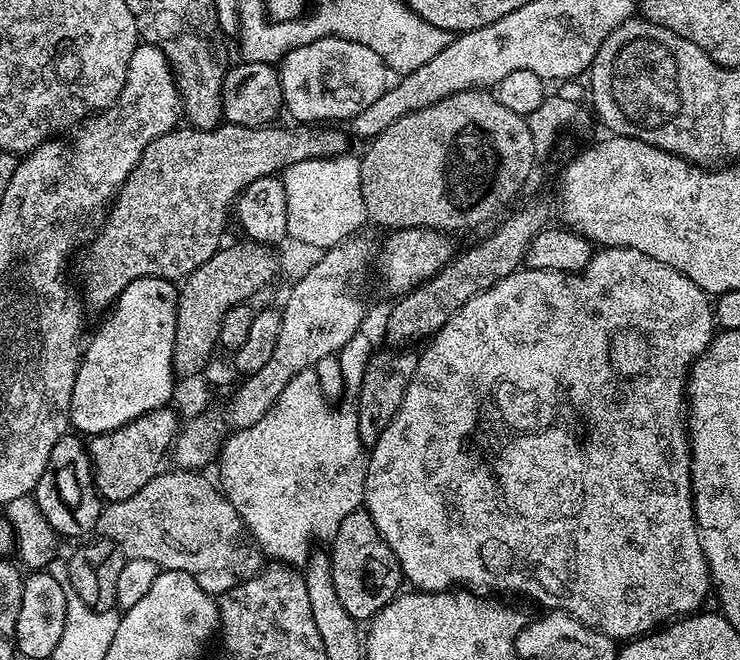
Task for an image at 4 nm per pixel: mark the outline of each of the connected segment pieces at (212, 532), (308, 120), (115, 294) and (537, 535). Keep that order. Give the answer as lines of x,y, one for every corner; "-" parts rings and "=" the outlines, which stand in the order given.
168,470
161,471
160,475
156,476
150,482
146,482
146,486
142,486
138,490
138,494
134,494
125,500
113,500
101,511
98,522
96,523
95,531
99,533
103,539
109,540
117,544
122,550
125,561
130,559
145,559
157,564
160,570
167,570
170,572
189,572
191,576
200,578
203,577
203,572
224,572
231,564
240,564
240,576
247,578
253,575
254,567
252,568
252,556
248,553
248,548
244,545
243,536
246,536
246,529
240,515
234,510
234,506
228,501
227,496
215,483
211,484
210,481
196,470
=
327,36
290,50
290,54
279,61
278,71
286,112
296,119
293,121
308,126
317,122
351,121
353,116
362,114
366,106
378,102
390,86
390,69
370,46
337,36
=
227,122
221,123
219,126
214,128
194,128
191,126
177,126
172,129
171,132
167,132
166,134
162,134
158,138
154,138
154,142
150,142
150,146
146,146
146,150
142,154
142,158
138,162
138,166
133,170
133,172
128,175
126,178
126,182
121,186
120,191
116,193
110,207
107,209
106,215
103,217
104,225
100,228
100,233
96,236
96,241
92,244
92,265
88,268
88,300
86,296
86,304
89,309
92,308
104,308
103,310
111,309
112,305
116,303
116,299
122,294
122,290
126,290
126,286
130,286
130,282
134,282
138,278
146,278
147,276
162,276
165,278
171,277
173,274
172,268
180,268
179,275
181,277
189,276
194,270
198,270
198,266
202,266
202,262
206,262
210,257
214,255
214,253
222,247
222,241
220,240
224,236
224,223
227,222
228,216
230,220
230,213
233,211
234,205
240,195
241,192
244,191
244,187
248,185
250,182
254,182
258,178
262,178
263,176
270,176
273,174
283,173
284,169
288,168
294,162
306,162
307,160
333,160
336,156
344,156
347,153
348,148
348,140
349,137
346,135
344,137
343,127
340,126
292,126
296,128
288,129
288,128
276,128
277,126
265,126
262,128
247,128
246,126
242,126
241,124
229,124
=
601,247
593,251
590,262
578,273
551,272
550,270
534,270
525,267
523,270
512,272
506,278
502,278
494,286
490,286
485,292
479,292
466,306
462,306
423,345
424,352
419,353
420,361
416,367
414,378
406,390
406,398
402,398
402,406
398,414
386,426
382,438
378,438
376,444
371,445
370,455
367,457
368,473
365,475
365,494
363,507
370,514
374,526
382,534
382,538
394,550
394,554
400,563
400,570
405,581
408,580
413,589
421,592
446,592
457,586
467,586
472,590
484,590
489,588
492,592
521,592
532,600
537,600
544,610
559,610
567,612
569,616
578,618
586,626
606,634
617,642
628,642
633,638
639,638
653,630
659,629
665,622
675,621
689,614
695,613
701,607
700,603
710,596
710,577
708,575
708,563
706,554
702,554
702,546
696,529
696,515
692,505
692,451
688,445
688,425
686,423
686,381
692,363
697,356
701,356
714,335
714,308
710,303
707,292
694,286
686,274
678,274
670,266
642,254
638,250
629,248

